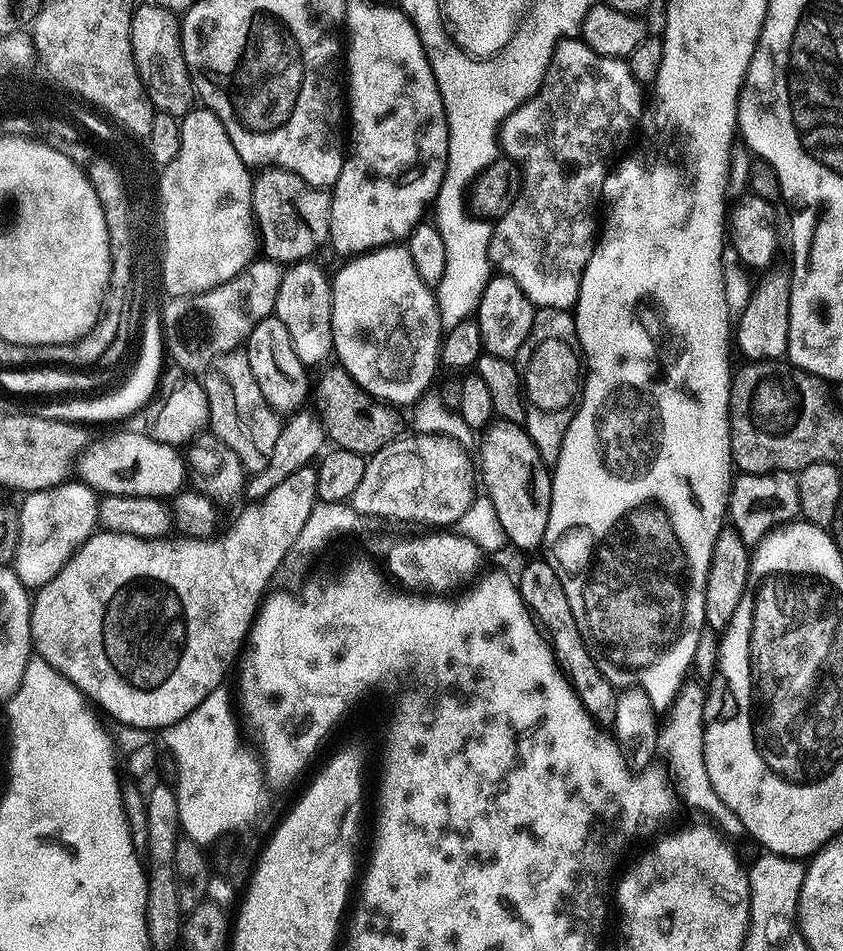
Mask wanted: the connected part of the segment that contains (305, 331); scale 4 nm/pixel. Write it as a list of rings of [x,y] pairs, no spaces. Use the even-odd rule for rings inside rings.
[[[311,259],[290,264],[284,268],[282,286],[278,286],[278,302],[274,315],[286,326],[294,354],[305,366],[323,365],[327,356],[333,355],[334,330],[332,329],[332,282],[325,269]]]

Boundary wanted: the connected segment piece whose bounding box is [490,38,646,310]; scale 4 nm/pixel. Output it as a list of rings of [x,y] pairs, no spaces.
[[[569,38],[560,41],[556,45],[555,51],[552,52],[552,62],[548,67],[548,75],[543,86],[536,91],[535,95],[527,103],[520,106],[514,114],[504,120],[504,125],[500,128],[500,146],[505,157],[511,158],[519,163],[522,169],[522,183],[514,206],[510,206],[510,210],[506,210],[506,214],[495,221],[490,240],[490,258],[492,259],[493,265],[503,275],[512,276],[518,282],[518,286],[522,286],[526,298],[530,298],[530,302],[536,308],[575,309],[578,290],[582,286],[582,274],[586,270],[586,262],[590,262],[590,254],[596,248],[596,241],[598,239],[596,207],[599,204],[601,207],[602,193],[605,191],[606,181],[610,176],[610,164],[608,168],[608,160],[613,159],[612,161],[615,161],[625,151],[623,148],[627,146],[628,139],[632,136],[632,131],[635,128],[637,131],[645,112],[645,89],[636,81],[634,74],[630,74],[627,59],[618,56],[603,56],[594,50],[590,50],[590,46],[585,44],[583,39]]]

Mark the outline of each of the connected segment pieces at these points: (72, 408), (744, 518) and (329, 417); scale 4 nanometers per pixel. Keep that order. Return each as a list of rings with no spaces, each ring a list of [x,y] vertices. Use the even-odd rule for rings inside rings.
[[[148,316],[143,324],[148,328],[148,340],[139,344],[144,354],[135,359],[130,370],[132,372],[120,388],[115,387],[93,396],[74,396],[63,400],[54,400],[51,401],[54,403],[39,408],[38,414],[48,419],[55,418],[66,422],[89,424],[88,422],[120,420],[138,411],[153,396],[155,390],[157,393],[160,375],[164,369],[165,361],[163,362],[163,360],[166,360],[162,318]]]
[[[763,472],[740,474],[732,481],[732,493],[728,495],[728,516],[731,527],[749,546],[760,544],[764,536],[782,524],[791,524],[801,515],[798,479],[791,472]]]
[[[325,367],[325,372],[314,380],[315,415],[323,419],[327,439],[335,447],[354,450],[354,454],[365,458],[397,439],[401,431],[400,420],[396,417],[397,409],[380,403],[366,390],[359,388],[345,368],[327,368]]]

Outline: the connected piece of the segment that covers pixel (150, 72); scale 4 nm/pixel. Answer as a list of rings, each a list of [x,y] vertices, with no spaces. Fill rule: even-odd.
[[[155,2],[137,3],[133,7],[130,22],[130,46],[134,50],[134,62],[153,109],[177,118],[183,118],[187,112],[191,112],[194,107],[194,89],[192,75],[188,72],[186,58],[182,54],[177,13]]]

